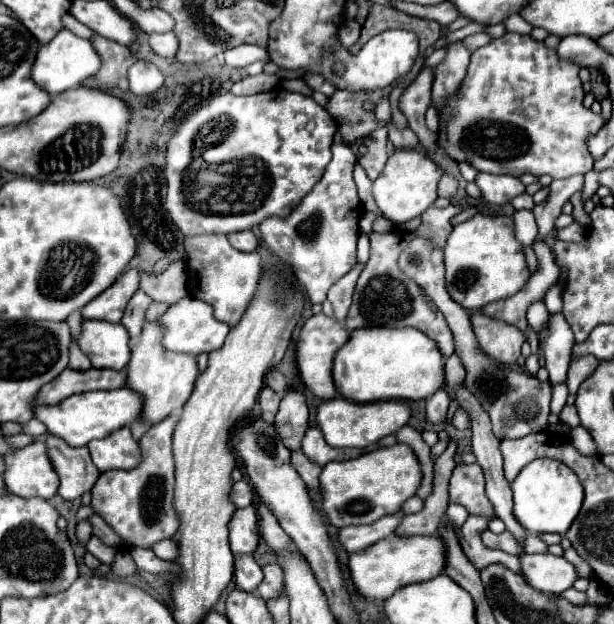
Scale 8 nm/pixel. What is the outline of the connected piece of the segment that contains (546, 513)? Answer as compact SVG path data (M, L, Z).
M534 459L512 481L514 517L530 533L560 533L564 535L578 515L584 499L578 477L556 459Z

